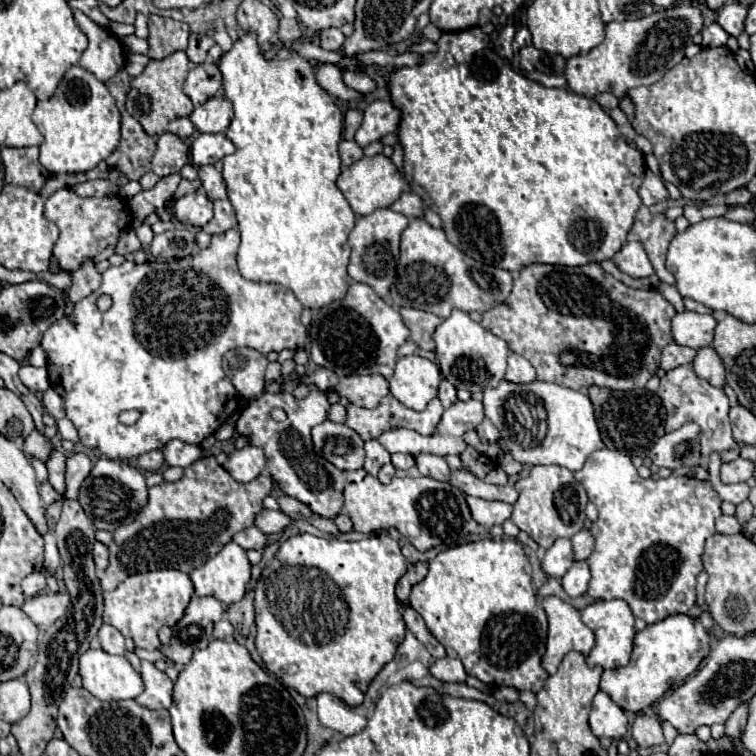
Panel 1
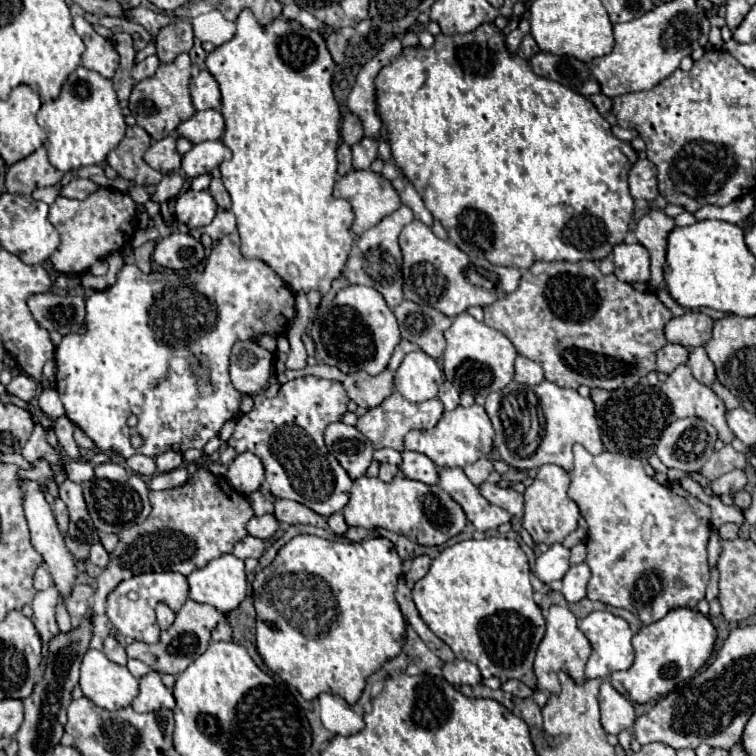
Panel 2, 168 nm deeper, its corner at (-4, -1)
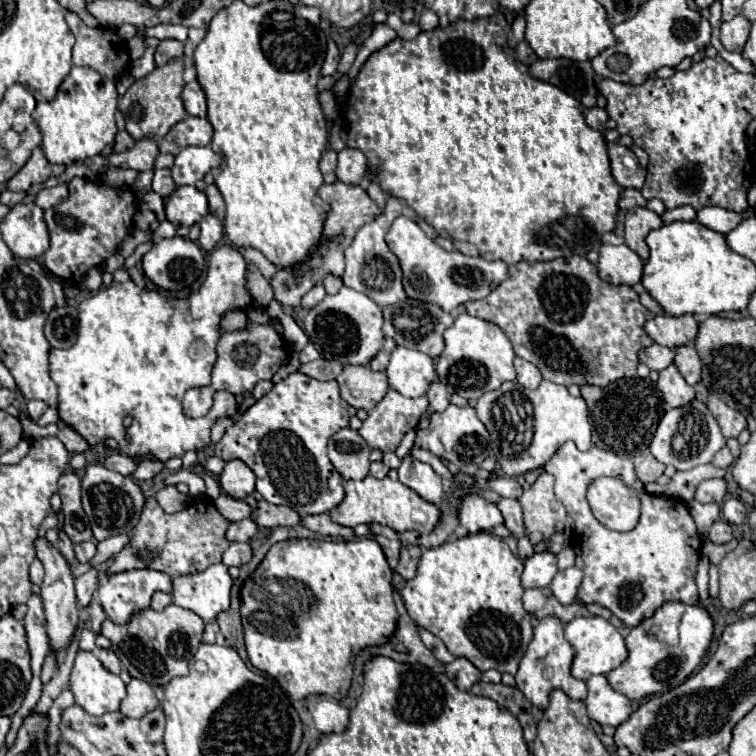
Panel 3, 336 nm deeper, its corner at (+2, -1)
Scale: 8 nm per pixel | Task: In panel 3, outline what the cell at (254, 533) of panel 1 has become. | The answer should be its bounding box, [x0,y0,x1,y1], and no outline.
[222,542,252,566]

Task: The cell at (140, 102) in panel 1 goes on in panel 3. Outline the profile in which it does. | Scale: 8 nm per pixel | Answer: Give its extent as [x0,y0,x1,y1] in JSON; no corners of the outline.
[118,58,186,140]

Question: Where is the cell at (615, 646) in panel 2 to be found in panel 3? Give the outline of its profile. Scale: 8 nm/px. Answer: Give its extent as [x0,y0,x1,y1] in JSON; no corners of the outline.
[564,616,628,680]

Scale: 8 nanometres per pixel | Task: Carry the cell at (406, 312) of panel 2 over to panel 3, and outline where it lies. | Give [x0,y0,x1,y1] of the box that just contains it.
[382,298,454,358]

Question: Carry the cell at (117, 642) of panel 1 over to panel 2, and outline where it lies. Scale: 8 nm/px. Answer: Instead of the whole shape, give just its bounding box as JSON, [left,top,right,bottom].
[104,636,128,666]

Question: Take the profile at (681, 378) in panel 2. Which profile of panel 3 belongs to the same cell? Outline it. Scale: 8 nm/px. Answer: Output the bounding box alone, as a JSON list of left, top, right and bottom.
[656,364,694,408]

